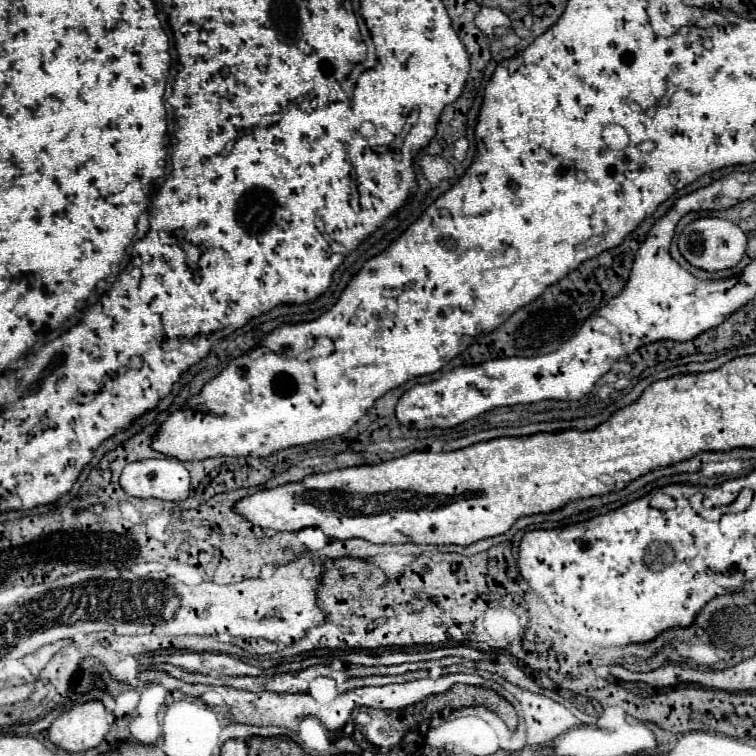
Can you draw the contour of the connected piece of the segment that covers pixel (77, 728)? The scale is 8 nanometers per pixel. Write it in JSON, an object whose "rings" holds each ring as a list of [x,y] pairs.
{"rings":[[[91,700],[61,714],[47,732],[55,746],[67,752],[85,752],[97,748],[109,728],[105,706],[99,700]]]}

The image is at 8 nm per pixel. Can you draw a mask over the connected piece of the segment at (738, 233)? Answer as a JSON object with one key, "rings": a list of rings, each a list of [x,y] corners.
{"rings":[[[699,218],[687,224],[685,230],[679,234],[679,250],[683,258],[693,266],[711,272],[735,268],[743,258],[745,248],[747,248],[747,236],[743,234],[743,230],[737,224],[721,218]]]}

